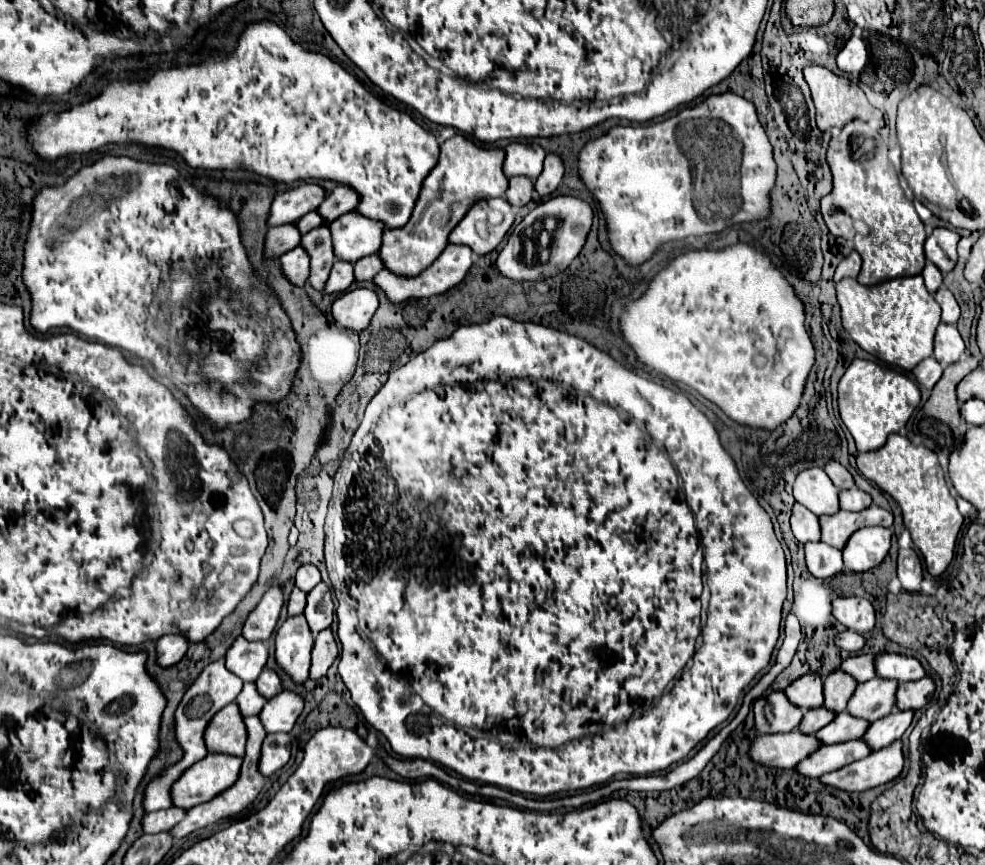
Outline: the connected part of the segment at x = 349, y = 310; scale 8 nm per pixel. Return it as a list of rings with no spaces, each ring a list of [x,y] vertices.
[[[355,288],[343,292],[333,302],[333,318],[337,324],[361,332],[369,326],[373,314],[379,308],[379,296],[369,288]]]

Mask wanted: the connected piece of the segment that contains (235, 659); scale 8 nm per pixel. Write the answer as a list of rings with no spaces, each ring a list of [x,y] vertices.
[[[239,636],[227,650],[227,668],[243,682],[255,682],[269,660],[269,650],[263,642],[249,642]]]

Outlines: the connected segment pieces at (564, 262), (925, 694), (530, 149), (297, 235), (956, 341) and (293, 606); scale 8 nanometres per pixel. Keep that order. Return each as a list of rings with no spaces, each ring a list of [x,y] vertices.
[[[553,196],[547,202],[541,202],[535,210],[531,210],[515,228],[513,234],[509,236],[505,248],[499,252],[497,258],[497,268],[503,276],[511,278],[511,280],[545,280],[551,278],[559,272],[563,272],[581,252],[581,248],[585,246],[585,238],[591,232],[593,226],[593,208],[589,206],[589,202],[575,198],[575,196]]]
[[[931,676],[921,680],[899,684],[897,688],[897,708],[899,710],[919,710],[929,704],[935,692],[935,682]]]
[[[511,142],[507,148],[507,158],[503,164],[503,172],[507,178],[511,176],[529,176],[537,180],[543,170],[543,160],[547,152],[539,144],[521,144]]]
[[[297,222],[285,226],[273,226],[267,232],[265,258],[277,258],[299,244],[301,244],[301,232],[297,230]]]
[[[939,324],[937,334],[935,334],[935,358],[941,366],[949,366],[961,358],[965,350],[963,338],[957,330],[957,326],[949,324]]]
[[[293,588],[291,596],[289,596],[289,604],[287,604],[289,616],[303,612],[303,608],[305,608],[305,598],[307,598],[307,592],[303,592],[303,590],[299,590],[299,588]]]

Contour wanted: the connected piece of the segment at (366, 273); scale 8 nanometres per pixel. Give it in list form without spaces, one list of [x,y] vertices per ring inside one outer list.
[[[371,254],[369,258],[361,258],[361,262],[355,262],[355,278],[357,280],[373,280],[379,270],[383,270],[383,262],[379,254]]]

